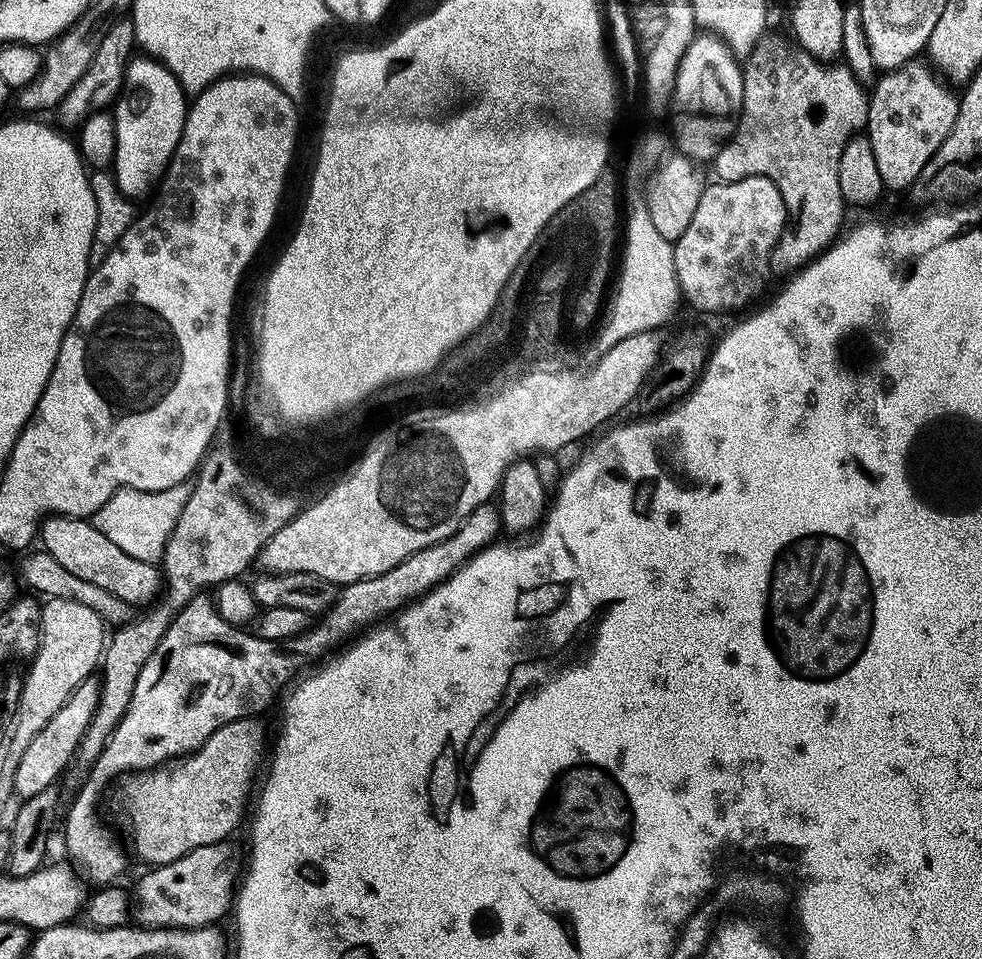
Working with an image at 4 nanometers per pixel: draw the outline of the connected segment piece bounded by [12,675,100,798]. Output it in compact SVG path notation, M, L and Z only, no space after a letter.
M95 675L88 676L81 684L73 690L68 701L34 734L30 746L22 750L22 758L18 761L18 770L14 772L13 793L17 797L27 798L37 796L43 792L49 791L53 787L52 783L64 772L64 767L68 763L76 760L76 751L80 748L82 738L86 734L86 726L94 718L94 710L98 710L100 701L100 682Z

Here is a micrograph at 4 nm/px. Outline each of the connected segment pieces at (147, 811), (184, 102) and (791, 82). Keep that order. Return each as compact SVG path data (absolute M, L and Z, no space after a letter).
M245 718L243 720L235 720L226 726L222 726L214 732L206 740L197 752L189 752L187 756L177 759L169 766L162 766L145 770L139 774L133 775L132 780L125 786L124 792L128 795L128 808L132 811L132 848L136 851L136 856L140 860L145 860L148 866L157 866L170 862L175 859L182 858L183 855L189 854L192 850L200 846L209 846L211 843L218 843L220 841L227 841L232 835L231 832L235 830L240 824L240 815L244 812L244 799L248 796L248 791L252 788L252 779L256 776L256 759L260 756L260 743L263 742L264 736L260 733L260 728L256 725L257 721L252 718Z
M133 57L125 68L124 87L113 111L116 132L114 179L120 191L129 198L151 193L163 181L187 120L188 98L173 72L153 57L141 57Z
M765 34L760 37L760 41L748 53L746 57L748 65L745 63L742 68L744 75L744 104L741 106L740 120L737 122L732 135L719 145L719 151L714 159L714 165L716 165L715 179L717 181L738 182L742 178L765 176L773 180L778 186L778 190L786 202L788 227L784 229L784 233L780 236L780 241L776 243L776 248L772 252L772 271L776 274L779 274L779 272L795 273L809 262L815 260L841 235L842 227L840 228L840 223L844 220L846 205L842 194L842 186L838 186L838 164L842 162L842 152L846 150L846 146L852 141L853 136L865 131L868 122L868 101L870 99L865 85L857 81L854 74L843 63L816 60L806 49L793 42L787 35L785 36Z

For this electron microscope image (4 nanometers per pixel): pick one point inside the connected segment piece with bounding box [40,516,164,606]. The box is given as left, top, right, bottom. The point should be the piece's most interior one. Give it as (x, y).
(75, 542)

